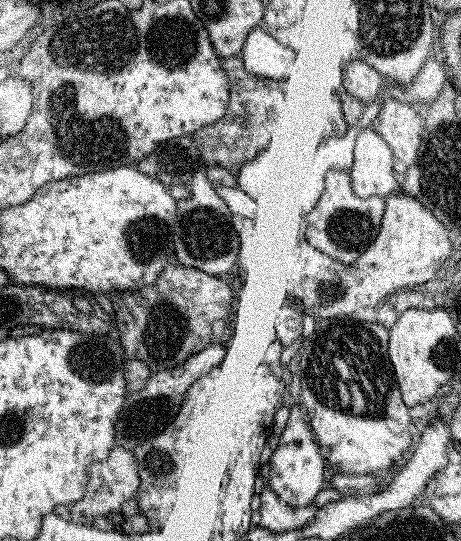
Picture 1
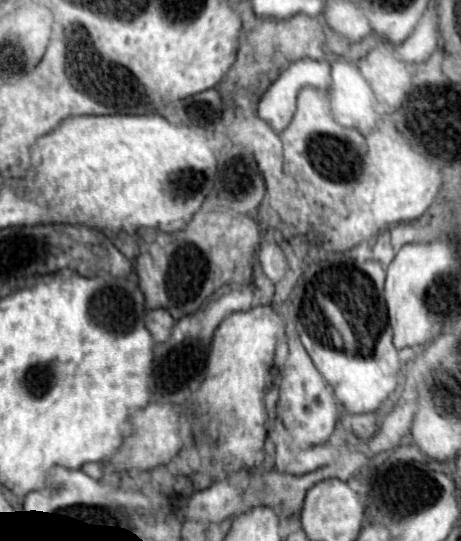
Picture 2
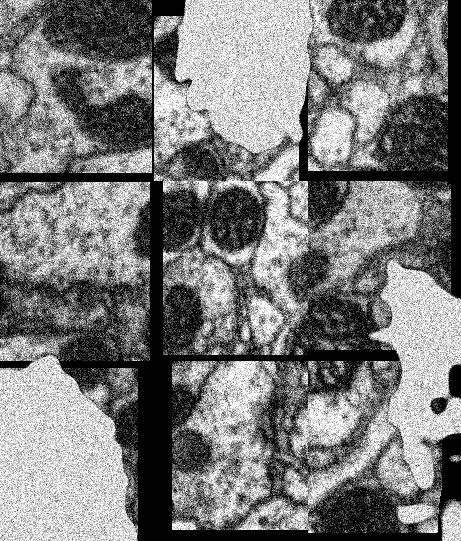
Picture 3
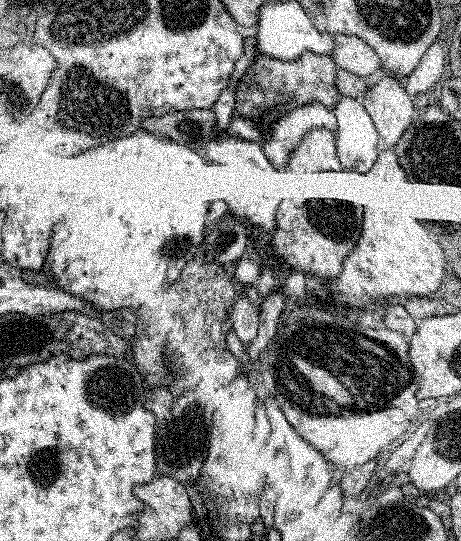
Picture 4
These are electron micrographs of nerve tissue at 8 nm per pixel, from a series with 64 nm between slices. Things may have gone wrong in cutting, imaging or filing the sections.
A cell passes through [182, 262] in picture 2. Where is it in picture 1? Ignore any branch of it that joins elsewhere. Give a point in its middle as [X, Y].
[165, 326]

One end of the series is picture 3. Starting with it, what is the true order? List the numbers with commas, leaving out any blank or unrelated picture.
3, 1, 2, 4

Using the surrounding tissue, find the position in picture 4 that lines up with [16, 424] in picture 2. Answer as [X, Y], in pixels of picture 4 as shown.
[23, 516]

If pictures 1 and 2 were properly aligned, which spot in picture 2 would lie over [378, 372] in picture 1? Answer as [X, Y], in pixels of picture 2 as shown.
[371, 315]

